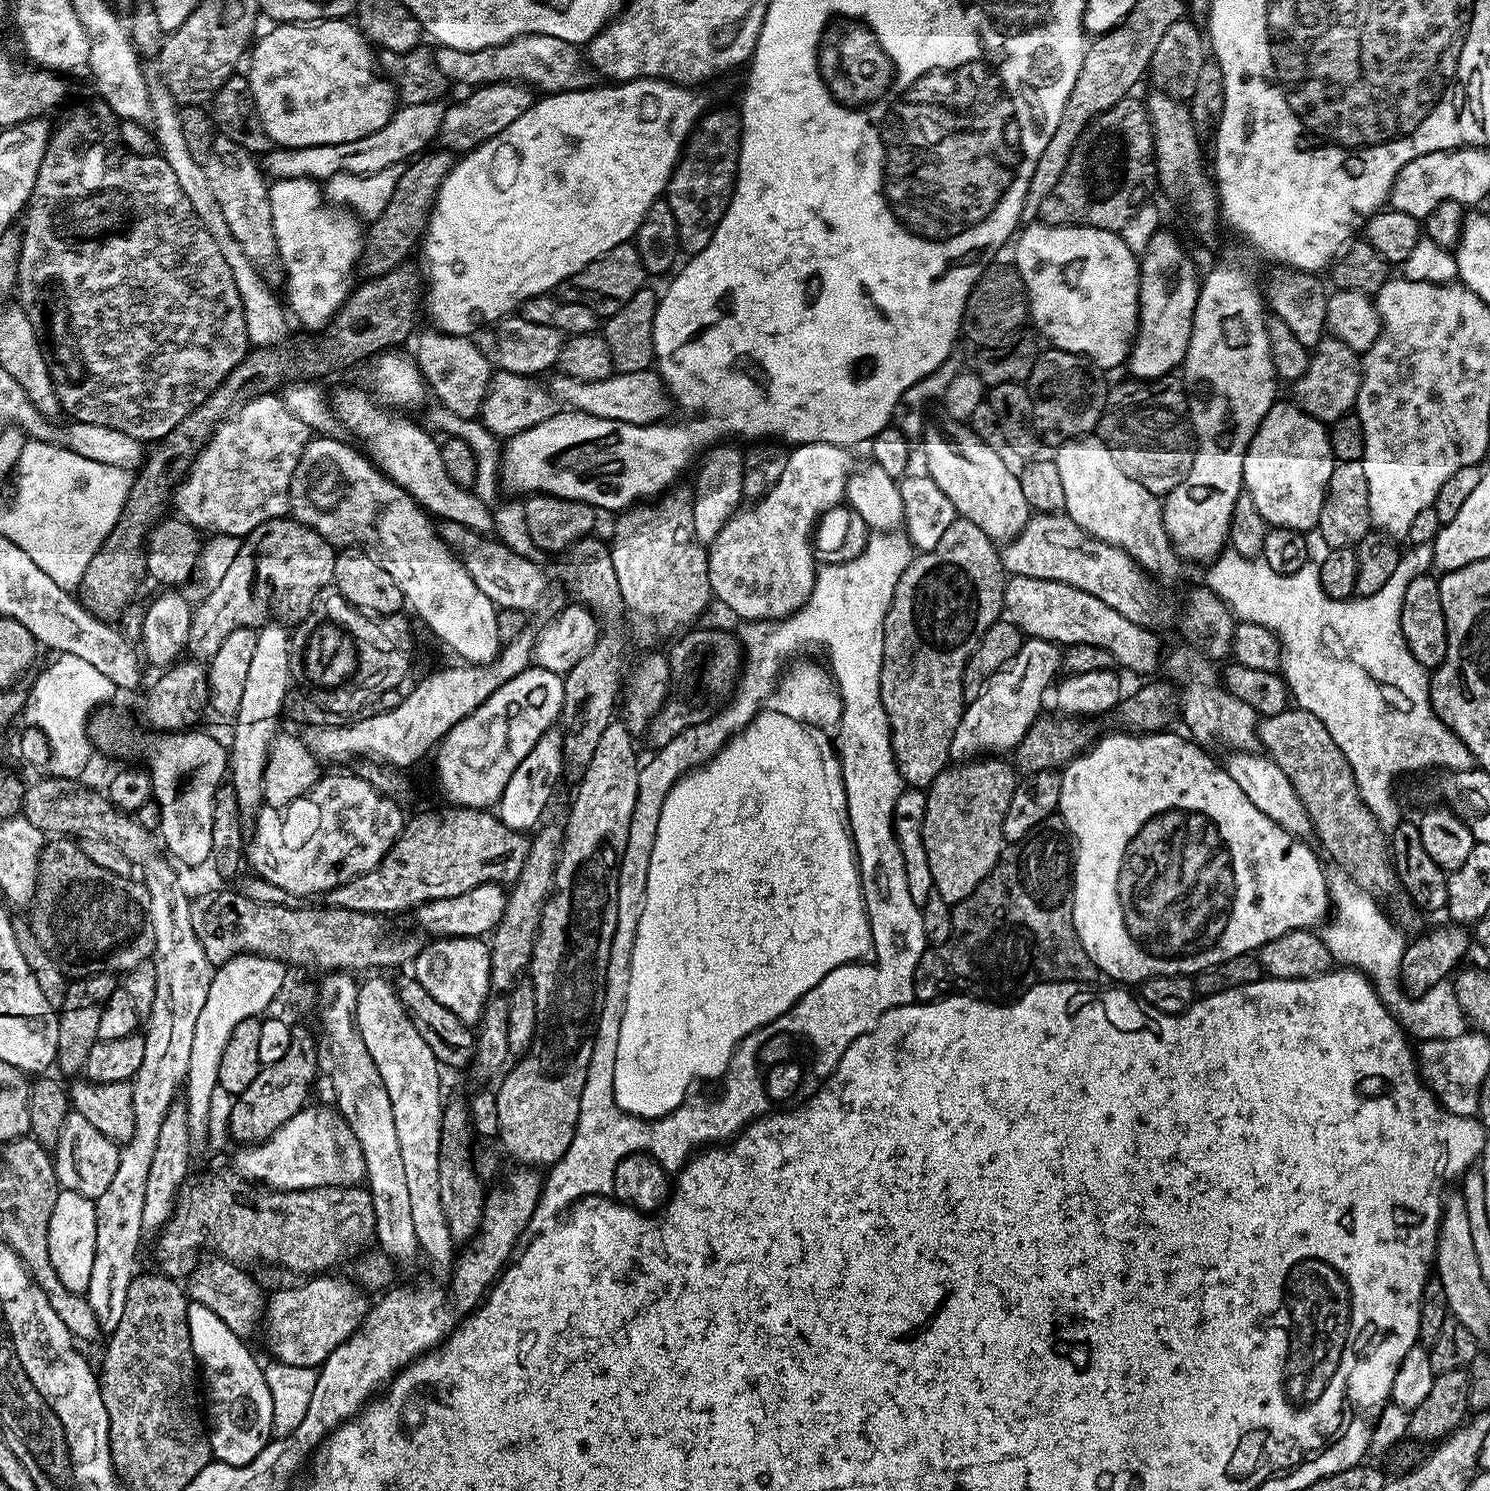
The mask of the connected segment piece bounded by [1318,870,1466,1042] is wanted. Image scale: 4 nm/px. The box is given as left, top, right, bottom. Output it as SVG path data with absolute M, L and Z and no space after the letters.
M1332 870L1327 873L1327 878L1328 898L1334 911L1327 923L1319 929L1318 935L1326 942L1326 950L1330 950L1333 961L1337 965L1363 972L1371 980L1386 1010L1400 1023L1409 1037L1416 1039L1417 1036L1417 1041L1420 1042L1458 1038L1466 1030L1466 1017L1462 1006L1458 1006L1455 987L1448 982L1435 984L1419 998L1405 992L1400 985L1400 967L1406 936L1400 933L1399 926L1380 909L1381 901L1371 892L1364 892L1347 874Z

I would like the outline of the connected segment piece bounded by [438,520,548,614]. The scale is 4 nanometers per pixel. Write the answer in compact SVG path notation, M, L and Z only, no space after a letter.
M445 520L439 525L438 531L441 540L460 557L470 578L474 578L474 586L478 586L478 590L482 590L482 594L486 594L486 598L490 598L497 609L509 608L532 614L539 606L540 599L548 588L548 580L537 561L522 557L500 540L470 530L458 522Z

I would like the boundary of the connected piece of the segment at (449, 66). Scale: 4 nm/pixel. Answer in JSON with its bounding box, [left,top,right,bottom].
[433,35,592,94]

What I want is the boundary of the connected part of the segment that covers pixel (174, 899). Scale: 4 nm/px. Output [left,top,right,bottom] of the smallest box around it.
[84,854,214,1334]

